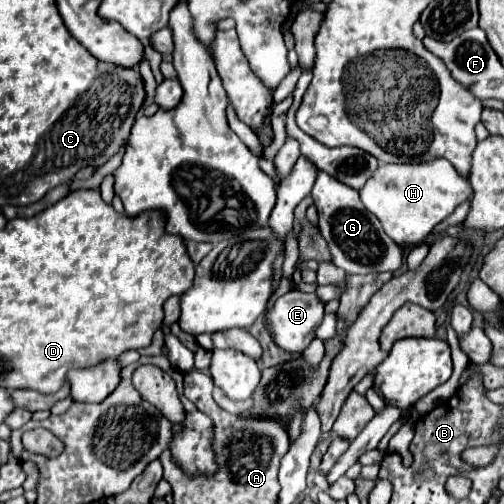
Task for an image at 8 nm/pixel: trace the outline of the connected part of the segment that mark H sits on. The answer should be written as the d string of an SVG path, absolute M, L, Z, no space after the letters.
M431 159L427 163L379 163L377 171L359 189L361 203L381 221L383 231L395 241L417 245L427 239L431 229L449 217L455 207L473 197L467 177L461 177L447 159Z

